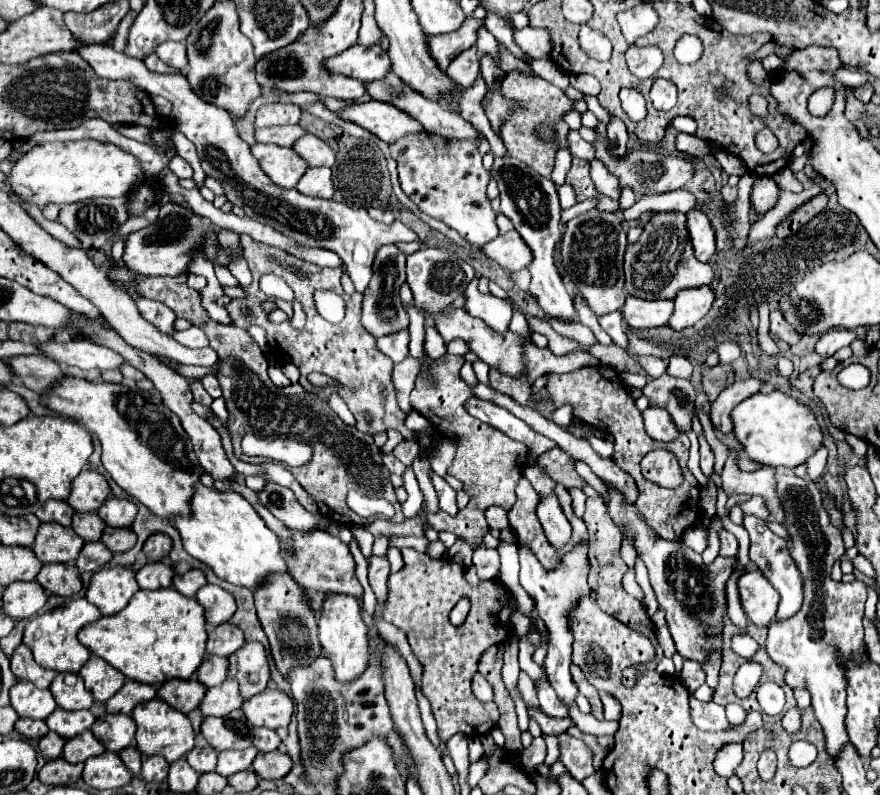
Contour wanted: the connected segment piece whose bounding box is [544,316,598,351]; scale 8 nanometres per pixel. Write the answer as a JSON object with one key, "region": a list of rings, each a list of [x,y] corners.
{"region":[[[546,316],[544,320],[560,335],[578,340],[583,351],[587,351],[590,346],[598,343],[592,331],[581,322],[568,322],[566,324],[564,320],[556,320],[552,316]]]}

